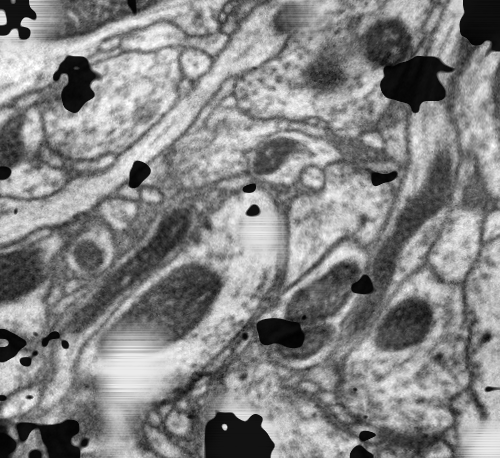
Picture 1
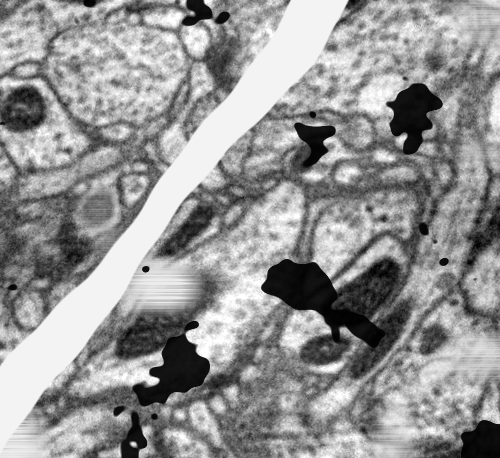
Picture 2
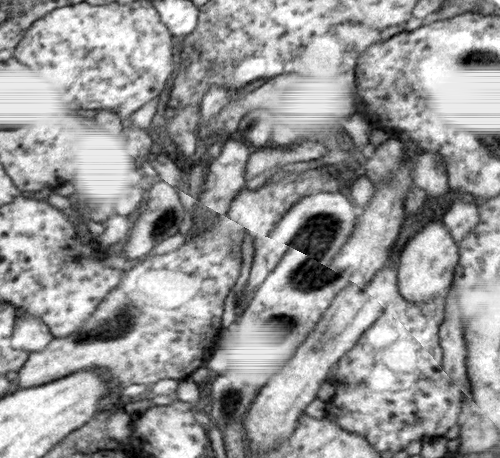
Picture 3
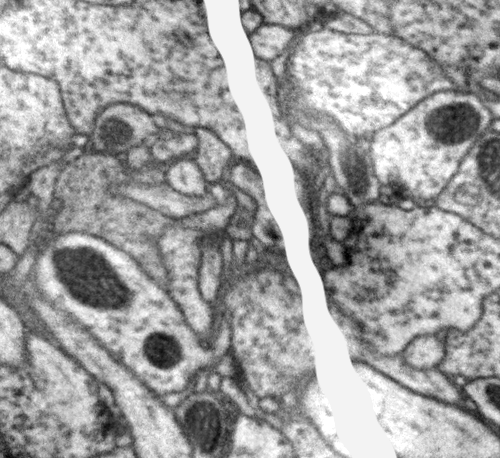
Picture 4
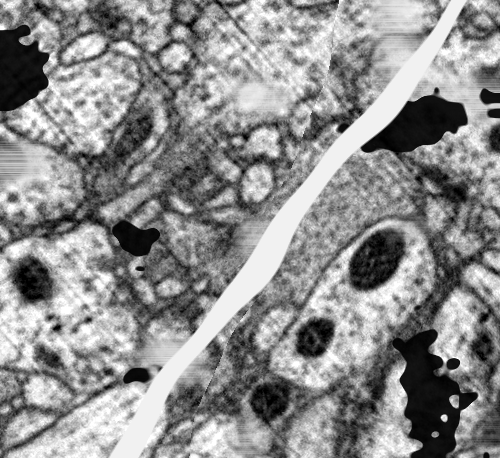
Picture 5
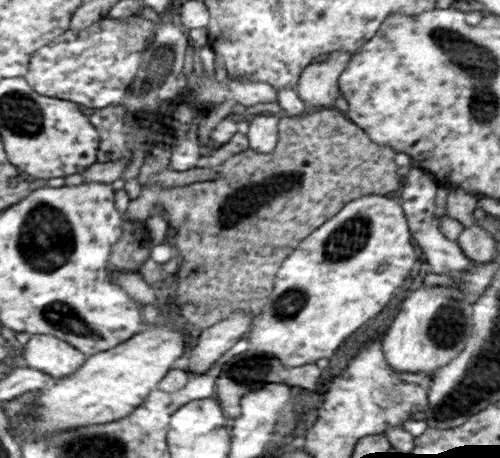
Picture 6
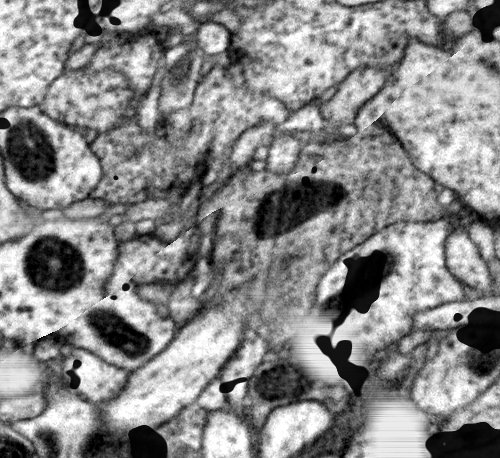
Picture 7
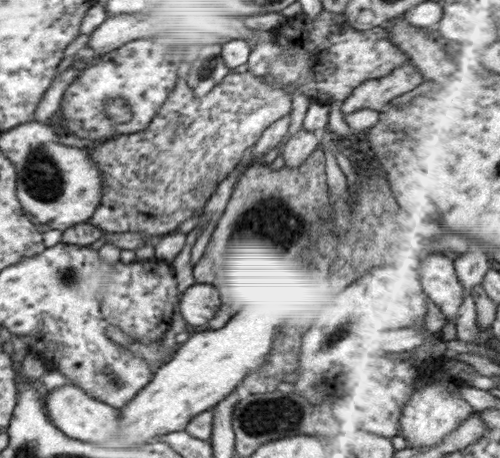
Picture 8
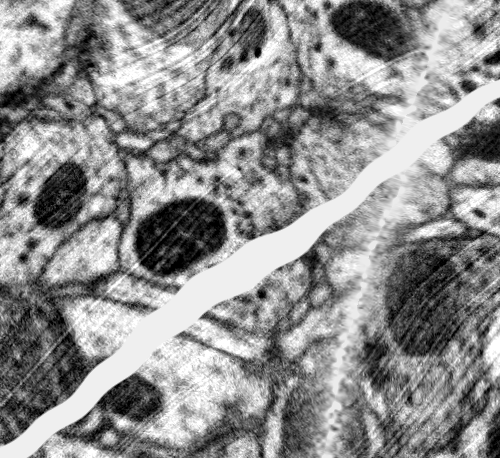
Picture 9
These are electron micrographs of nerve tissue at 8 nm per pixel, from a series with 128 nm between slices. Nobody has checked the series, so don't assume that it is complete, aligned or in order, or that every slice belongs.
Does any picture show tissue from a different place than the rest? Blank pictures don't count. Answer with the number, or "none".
9

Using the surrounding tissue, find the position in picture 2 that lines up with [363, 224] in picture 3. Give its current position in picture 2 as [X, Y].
[429, 267]

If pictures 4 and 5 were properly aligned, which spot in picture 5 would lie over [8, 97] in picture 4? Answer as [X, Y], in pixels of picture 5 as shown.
[443, 75]

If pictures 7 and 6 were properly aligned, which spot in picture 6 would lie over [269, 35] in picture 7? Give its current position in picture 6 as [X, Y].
[251, 10]

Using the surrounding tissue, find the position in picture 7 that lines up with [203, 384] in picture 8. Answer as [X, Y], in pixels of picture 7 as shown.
[222, 350]

